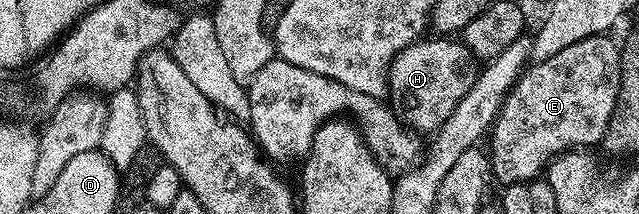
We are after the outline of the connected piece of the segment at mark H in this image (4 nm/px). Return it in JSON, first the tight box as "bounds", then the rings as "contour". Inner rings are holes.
{"bounds":[387,37,479,133],"contour":[[[453,37],[429,38],[422,38],[400,51],[387,76],[387,87],[391,95],[393,91],[401,122],[417,133],[437,132],[479,76],[478,64],[464,43]]]}

